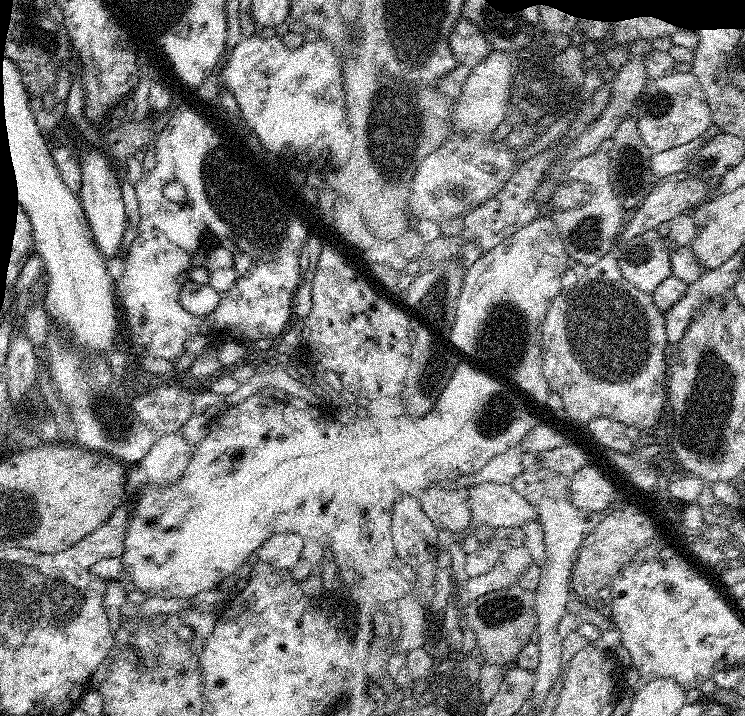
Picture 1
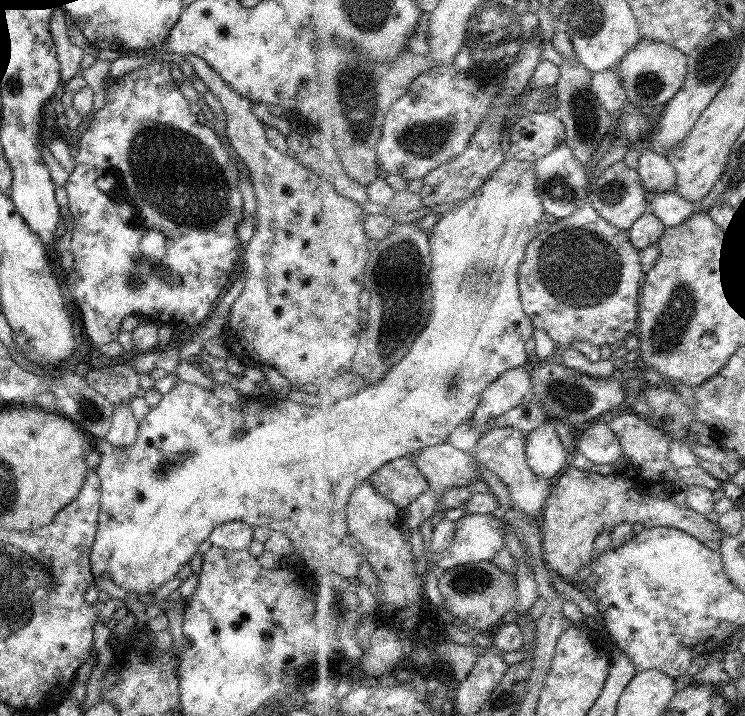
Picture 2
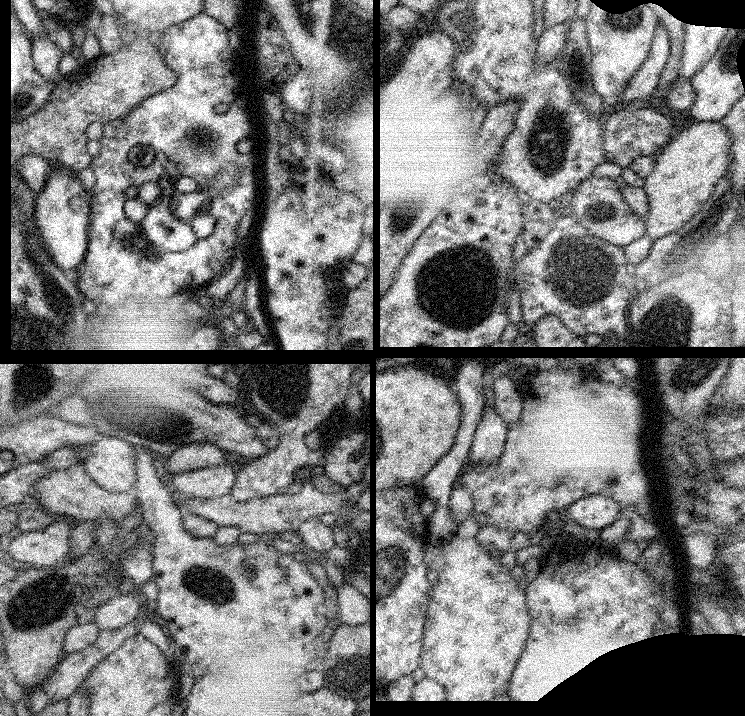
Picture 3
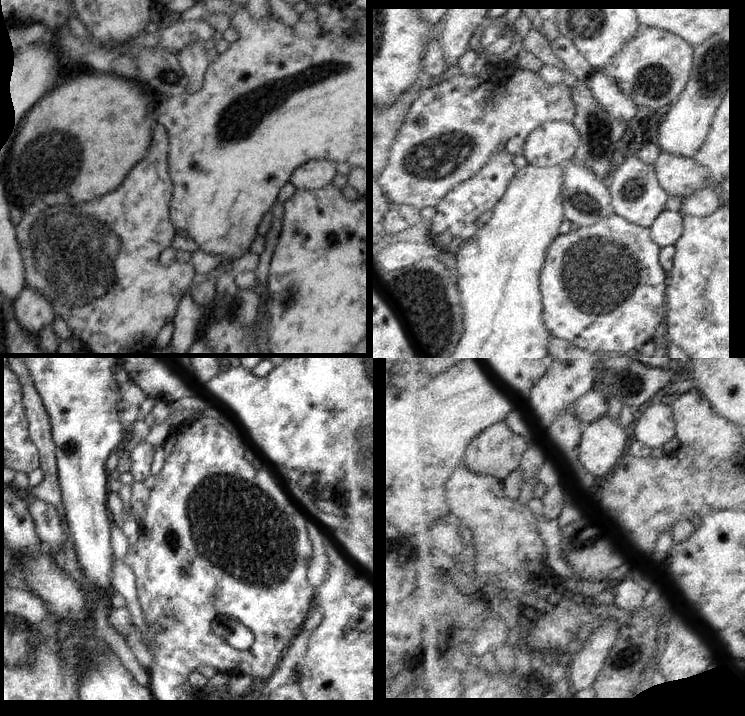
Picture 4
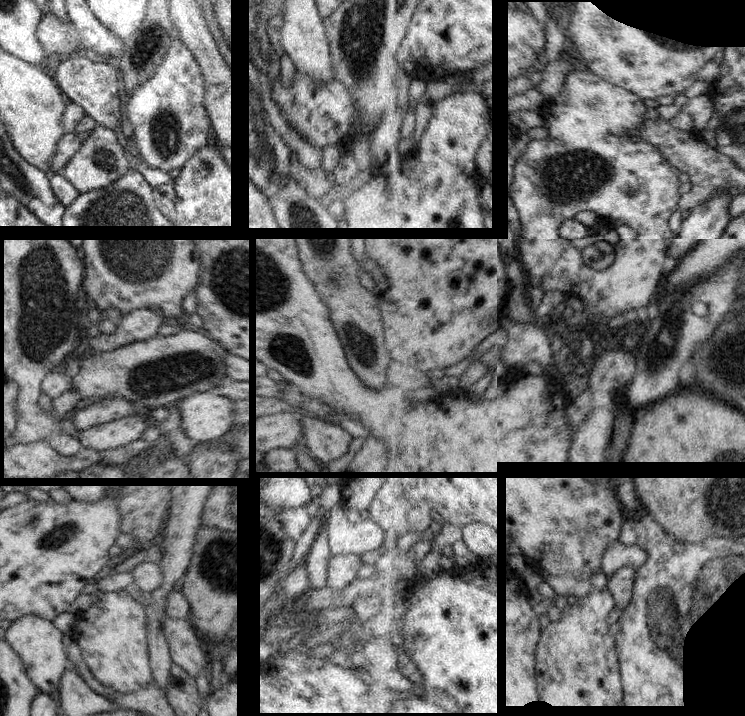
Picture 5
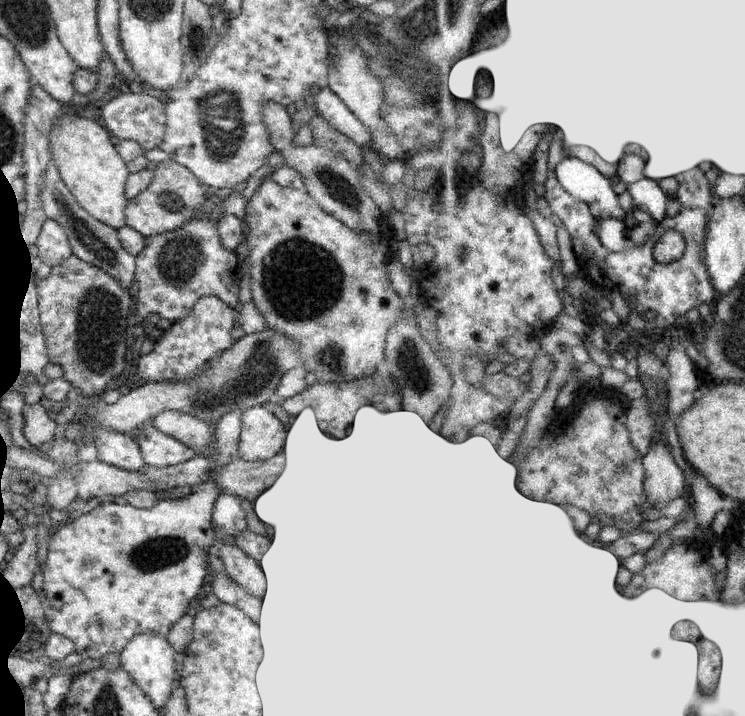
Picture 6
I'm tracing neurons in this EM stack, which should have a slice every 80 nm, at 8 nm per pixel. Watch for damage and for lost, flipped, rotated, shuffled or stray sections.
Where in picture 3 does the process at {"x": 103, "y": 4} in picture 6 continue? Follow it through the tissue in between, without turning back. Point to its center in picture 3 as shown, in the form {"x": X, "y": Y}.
{"x": 645, "y": 84}

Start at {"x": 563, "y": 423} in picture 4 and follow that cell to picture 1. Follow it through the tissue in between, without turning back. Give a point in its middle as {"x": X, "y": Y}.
{"x": 568, "y": 528}

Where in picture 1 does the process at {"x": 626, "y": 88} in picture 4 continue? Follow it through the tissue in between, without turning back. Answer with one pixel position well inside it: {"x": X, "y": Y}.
{"x": 721, "y": 154}

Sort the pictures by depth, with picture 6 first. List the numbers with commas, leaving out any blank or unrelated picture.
6, 3, 5, 1, 2, 4

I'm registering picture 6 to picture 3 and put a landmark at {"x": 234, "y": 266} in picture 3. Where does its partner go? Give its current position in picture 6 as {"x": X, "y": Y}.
{"x": 563, "y": 269}

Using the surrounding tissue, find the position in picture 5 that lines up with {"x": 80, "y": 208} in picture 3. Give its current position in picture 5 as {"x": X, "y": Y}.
{"x": 683, "y": 237}

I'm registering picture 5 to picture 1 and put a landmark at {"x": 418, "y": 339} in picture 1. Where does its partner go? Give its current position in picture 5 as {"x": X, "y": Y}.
{"x": 368, "y": 302}

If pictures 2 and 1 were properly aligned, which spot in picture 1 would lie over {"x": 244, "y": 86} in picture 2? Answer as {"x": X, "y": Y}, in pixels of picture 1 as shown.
{"x": 277, "y": 142}

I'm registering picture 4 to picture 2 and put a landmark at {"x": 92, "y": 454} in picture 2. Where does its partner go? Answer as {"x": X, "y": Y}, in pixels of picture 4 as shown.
{"x": 162, "y": 112}

